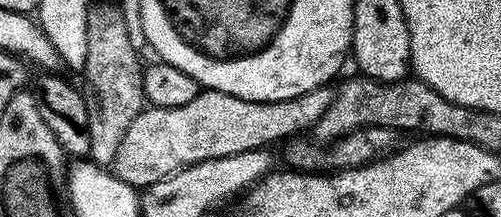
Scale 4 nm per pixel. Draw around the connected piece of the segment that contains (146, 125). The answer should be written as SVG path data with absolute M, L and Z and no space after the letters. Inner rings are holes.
M326 85L290 100L255 102L204 88L194 100L181 107L149 105L122 138L112 165L113 173L124 183L142 190L200 161L230 157L251 149L271 147L271 142L291 140L311 131L316 122L322 120L335 95L336 90Z

